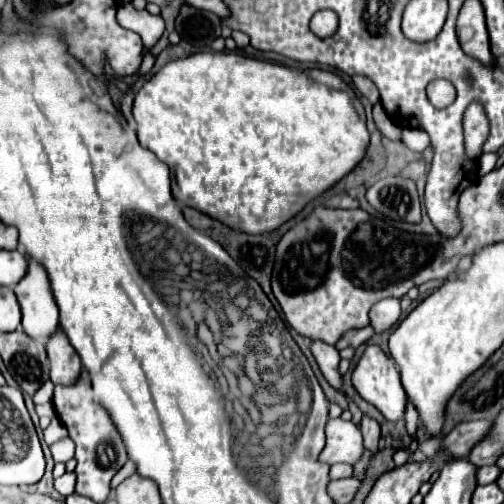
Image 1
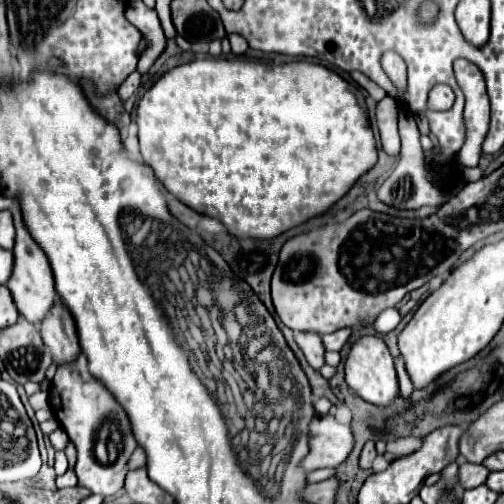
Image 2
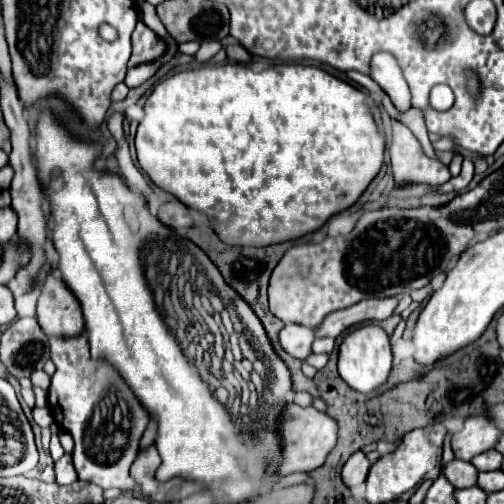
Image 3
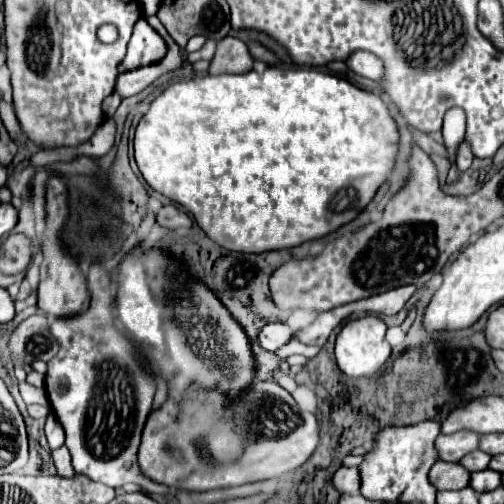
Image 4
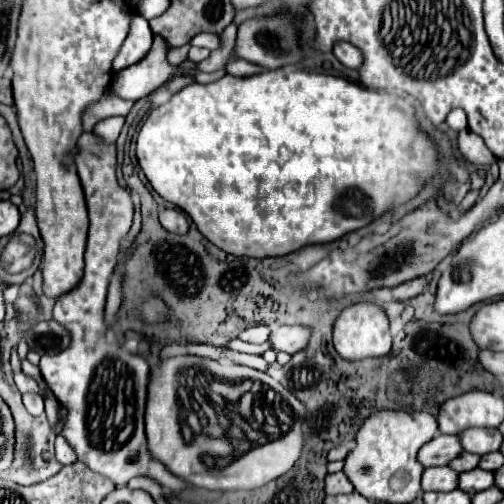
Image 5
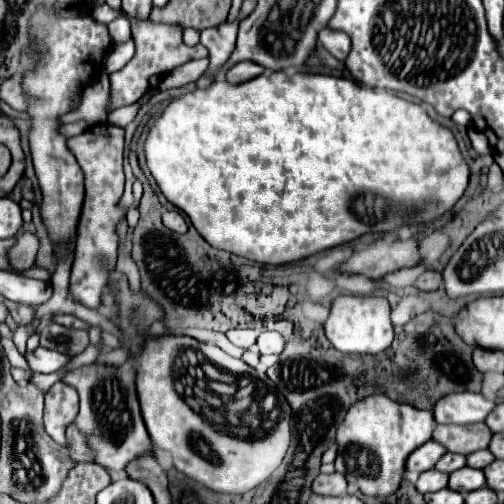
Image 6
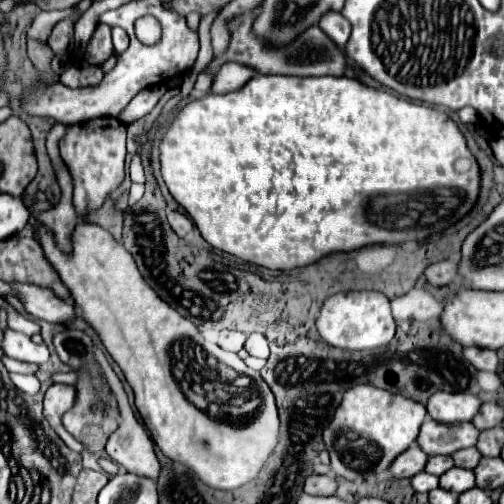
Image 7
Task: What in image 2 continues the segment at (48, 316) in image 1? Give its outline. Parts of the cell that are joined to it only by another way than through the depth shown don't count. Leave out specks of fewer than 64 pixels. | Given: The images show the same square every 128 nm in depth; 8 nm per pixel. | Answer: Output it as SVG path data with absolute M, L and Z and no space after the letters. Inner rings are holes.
M14 204L10 208L14 212L14 224L16 224L16 246L14 246L14 272L8 280L8 290L14 296L14 302L18 306L18 312L32 324L40 324L52 310L56 302L56 290L54 290L54 276L48 264L48 258L44 252L34 244L34 240L28 236L28 230L24 228L20 220L18 206Z

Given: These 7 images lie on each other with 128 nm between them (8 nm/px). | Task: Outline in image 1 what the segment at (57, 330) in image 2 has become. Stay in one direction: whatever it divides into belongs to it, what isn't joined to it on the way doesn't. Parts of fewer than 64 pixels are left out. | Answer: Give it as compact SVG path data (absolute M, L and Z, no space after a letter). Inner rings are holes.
M58 330L58 334L48 340L46 350L50 360L50 380L60 386L76 384L82 366L76 350L72 350L72 346L68 344L68 338Z

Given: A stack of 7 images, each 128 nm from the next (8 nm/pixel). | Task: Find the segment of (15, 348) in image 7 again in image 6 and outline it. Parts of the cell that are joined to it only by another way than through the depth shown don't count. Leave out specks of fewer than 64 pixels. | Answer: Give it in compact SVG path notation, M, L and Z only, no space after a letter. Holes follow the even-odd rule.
M39 346L33 352L26 352L26 360L28 360L30 368L36 372L60 372L68 366L72 356Z

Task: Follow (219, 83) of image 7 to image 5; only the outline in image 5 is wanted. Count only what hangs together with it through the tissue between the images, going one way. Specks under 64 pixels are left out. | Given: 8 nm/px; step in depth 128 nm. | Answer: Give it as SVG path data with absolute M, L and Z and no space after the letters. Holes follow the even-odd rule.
M230 24L222 32L220 38L222 38L222 46L218 50L210 52L210 56L198 64L198 70L203 72L224 70L226 74L232 74L232 76L252 76L252 74L262 72L260 66L246 60L240 60L234 54L234 38L236 38L236 26L234 24Z

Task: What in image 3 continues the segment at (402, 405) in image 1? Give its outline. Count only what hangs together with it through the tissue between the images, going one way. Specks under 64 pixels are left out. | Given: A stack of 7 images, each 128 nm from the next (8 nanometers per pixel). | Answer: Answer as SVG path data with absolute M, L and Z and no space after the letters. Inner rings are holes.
M366 324L354 332L350 332L344 342L340 344L340 354L338 354L338 372L340 378L354 390L362 394L370 394L384 386L388 382L392 370L392 352L390 352L390 342L388 334L376 326L376 324Z

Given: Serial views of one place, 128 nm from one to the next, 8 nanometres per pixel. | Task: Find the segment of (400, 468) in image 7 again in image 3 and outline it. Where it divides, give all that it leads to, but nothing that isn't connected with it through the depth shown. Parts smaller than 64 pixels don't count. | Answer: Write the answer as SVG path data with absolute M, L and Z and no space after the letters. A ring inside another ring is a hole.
M488 414L470 416L464 428L452 436L452 450L458 460L472 460L474 456L492 450L502 436L502 430Z

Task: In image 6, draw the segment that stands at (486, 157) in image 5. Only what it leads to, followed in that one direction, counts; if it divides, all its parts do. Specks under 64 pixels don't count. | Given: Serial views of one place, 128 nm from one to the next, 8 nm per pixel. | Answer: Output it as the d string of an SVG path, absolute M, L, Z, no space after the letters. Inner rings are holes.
M468 128L468 138L470 138L470 144L472 148L480 154L480 156L486 156L486 154L492 154L492 148L488 144L488 138L482 134L482 132L476 132L476 128Z

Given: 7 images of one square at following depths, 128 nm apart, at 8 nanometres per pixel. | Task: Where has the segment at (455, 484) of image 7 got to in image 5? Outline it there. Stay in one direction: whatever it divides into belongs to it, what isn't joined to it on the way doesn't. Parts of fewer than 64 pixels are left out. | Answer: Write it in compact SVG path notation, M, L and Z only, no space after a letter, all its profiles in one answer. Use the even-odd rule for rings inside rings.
M474 468L474 470L468 470L464 474L460 474L460 484L458 488L462 488L464 492L482 492L482 490L488 490L494 486L494 472L488 472L488 470L482 470L482 468Z

